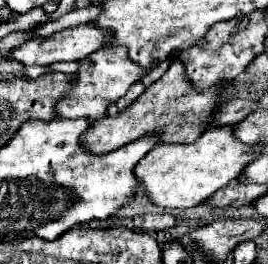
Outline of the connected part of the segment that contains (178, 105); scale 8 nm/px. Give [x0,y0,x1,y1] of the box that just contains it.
[81,60,221,154]

